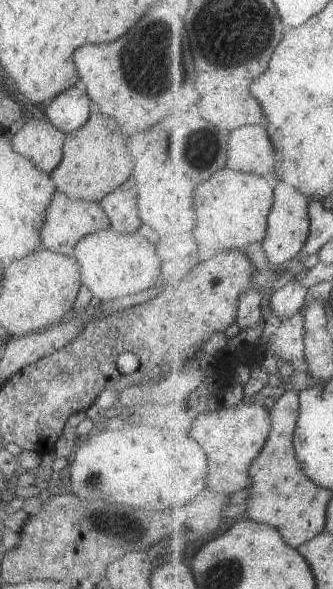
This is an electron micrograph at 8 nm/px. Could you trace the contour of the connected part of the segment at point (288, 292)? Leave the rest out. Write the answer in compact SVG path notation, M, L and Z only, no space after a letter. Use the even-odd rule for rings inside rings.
M289 281L277 290L271 298L271 310L274 315L279 316L281 321L294 317L307 299L307 290L296 281Z

